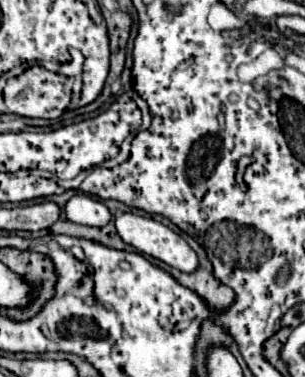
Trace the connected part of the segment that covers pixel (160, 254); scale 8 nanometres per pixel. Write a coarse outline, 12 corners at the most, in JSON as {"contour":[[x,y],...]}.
{"contour":[[143,215],[115,219],[121,239],[185,273],[197,269],[181,235]]}

